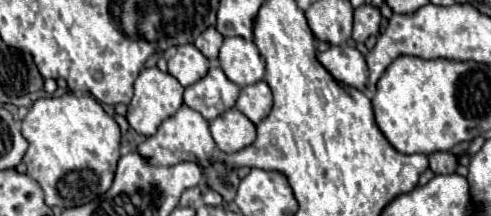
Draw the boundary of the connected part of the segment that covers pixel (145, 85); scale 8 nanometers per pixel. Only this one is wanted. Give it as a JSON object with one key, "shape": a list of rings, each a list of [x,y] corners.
{"shape":[[[146,68],[140,72],[140,76],[134,82],[134,98],[128,104],[126,120],[138,134],[152,136],[162,124],[162,120],[174,116],[176,110],[182,106],[182,94],[184,94],[184,88],[168,72],[160,72],[158,68]]]}

